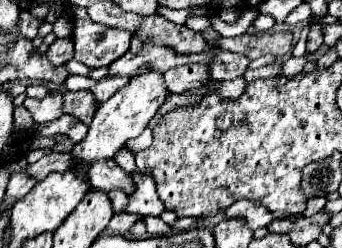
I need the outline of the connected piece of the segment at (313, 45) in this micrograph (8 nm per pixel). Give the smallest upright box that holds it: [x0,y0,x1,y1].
[307,17,323,53]

